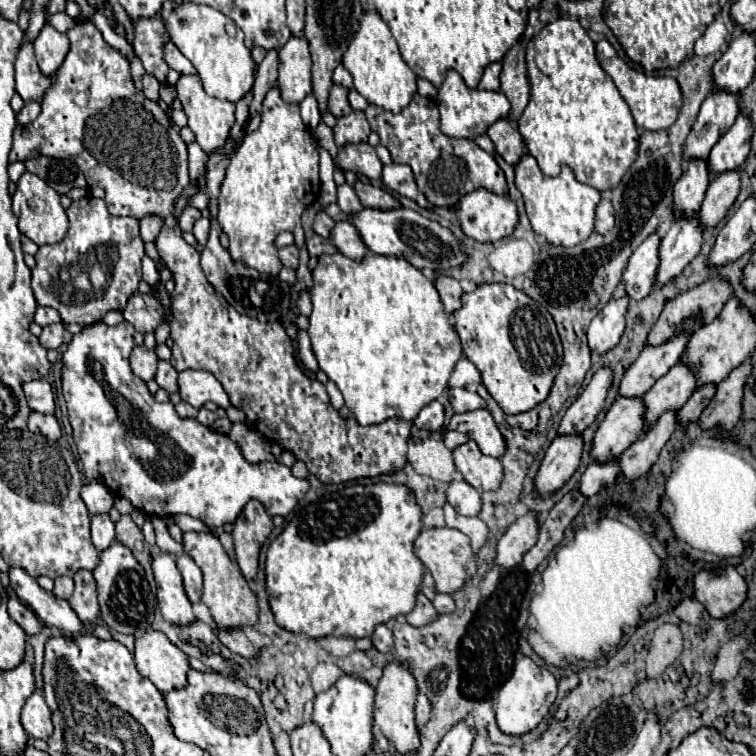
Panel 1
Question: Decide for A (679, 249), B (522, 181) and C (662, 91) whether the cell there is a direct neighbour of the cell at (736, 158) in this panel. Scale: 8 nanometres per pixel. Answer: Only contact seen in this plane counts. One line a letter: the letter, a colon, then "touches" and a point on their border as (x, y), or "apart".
A: apart
B: apart
C: apart

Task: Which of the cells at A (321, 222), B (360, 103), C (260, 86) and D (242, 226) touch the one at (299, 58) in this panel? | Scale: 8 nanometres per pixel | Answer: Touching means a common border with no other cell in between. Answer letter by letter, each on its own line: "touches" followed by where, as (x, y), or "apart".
A: apart
B: apart
C: touches (277, 68)
D: touches (284, 99)

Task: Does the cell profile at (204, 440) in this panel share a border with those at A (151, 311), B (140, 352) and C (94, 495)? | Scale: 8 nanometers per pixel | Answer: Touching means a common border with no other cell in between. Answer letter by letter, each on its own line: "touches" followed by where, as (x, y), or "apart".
A: touches (133, 327)
B: touches (131, 368)
C: touches (107, 487)

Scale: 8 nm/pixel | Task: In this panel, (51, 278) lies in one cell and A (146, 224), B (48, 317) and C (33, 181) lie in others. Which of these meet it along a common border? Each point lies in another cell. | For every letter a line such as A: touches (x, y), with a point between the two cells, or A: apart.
A: touches (139, 234)
B: touches (53, 309)
C: touches (65, 234)

